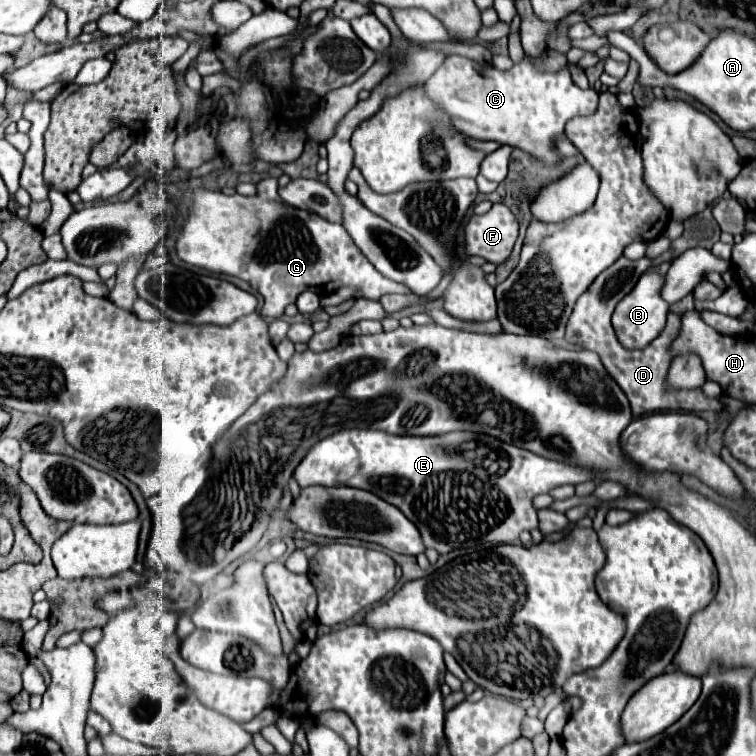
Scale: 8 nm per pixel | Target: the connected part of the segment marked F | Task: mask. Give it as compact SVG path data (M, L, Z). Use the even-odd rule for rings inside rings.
M493 204L487 214L473 214L464 226L465 254L481 256L499 266L511 256L517 234L519 224L513 212L503 204Z

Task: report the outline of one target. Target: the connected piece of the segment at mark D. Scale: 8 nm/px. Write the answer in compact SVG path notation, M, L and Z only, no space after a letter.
M665 252L663 256L659 256L657 260L649 260L649 258L641 258L641 260L627 260L625 256L619 258L613 266L609 266L607 270L603 270L597 280L587 288L587 292L583 296L579 296L573 314L567 322L567 332L565 332L565 340L571 344L577 344L585 350L597 352L605 370L609 372L609 376L619 384L619 388L625 392L633 416L639 418L643 414L649 412L661 412L661 410L683 410L683 412L701 412L701 410L721 410L721 402L719 400L711 400L705 398L703 392L699 388L695 390L679 390L679 392L667 392L665 388L665 376L671 364L671 356L669 356L669 346L671 342L677 338L679 334L679 316L675 312L669 312L663 332L643 350L625 350L617 340L615 340L615 332L611 326L611 314L613 308L617 306L617 302L627 296L635 282L639 280L639 276L661 262L669 262L671 260L671 252Z

